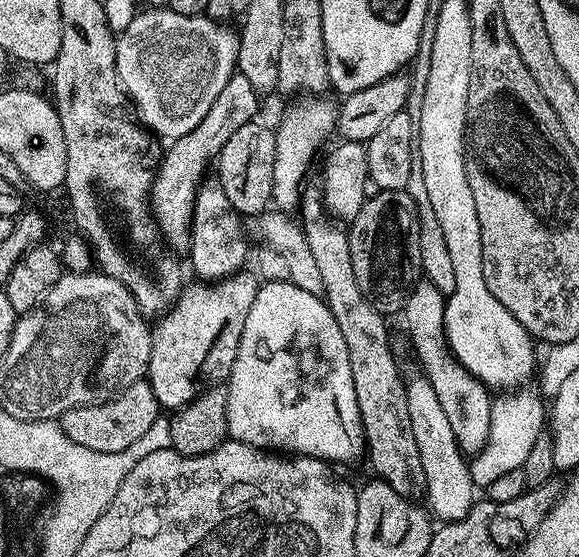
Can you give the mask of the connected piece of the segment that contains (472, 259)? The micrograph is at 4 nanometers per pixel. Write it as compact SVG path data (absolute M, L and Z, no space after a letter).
M433 34L433 46L431 61L426 67L426 80L424 81L424 95L420 101L420 107L416 111L416 167L422 170L422 180L420 186L428 189L428 197L425 203L432 205L432 213L436 213L436 225L440 225L440 233L444 233L444 245L448 249L448 261L452 261L452 277L454 278L454 287L446 295L446 308L444 309L444 319L442 334L445 336L446 346L454 359L468 369L468 373L474 376L487 389L493 387L506 387L502 389L518 389L523 386L522 383L530 374L532 376L536 371L536 359L534 363L534 346L535 340L526 332L524 325L520 325L520 321L516 321L516 317L512 317L512 313L508 313L508 309L504 309L504 305L500 305L500 301L496 301L496 297L492 297L492 289L486 287L484 281L484 257L482 256L482 234L480 233L480 217L476 217L476 197L472 197L472 190L468 183L468 175L465 171L464 156L464 138L466 135L466 110L468 109L468 89L470 88L470 66L472 65L472 43L464 42L461 37L448 37L442 43L438 43L438 34Z

